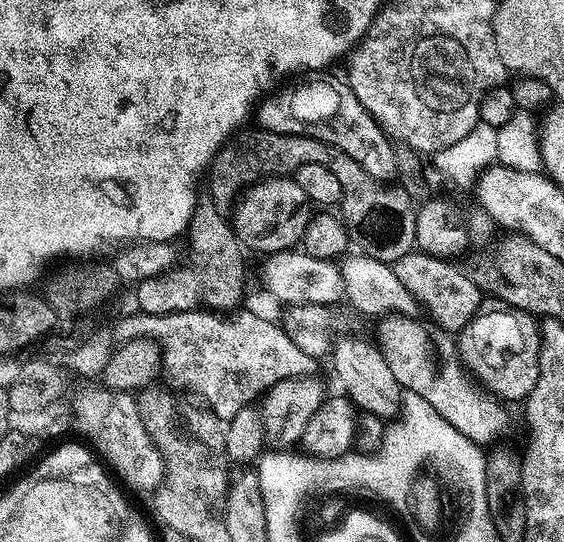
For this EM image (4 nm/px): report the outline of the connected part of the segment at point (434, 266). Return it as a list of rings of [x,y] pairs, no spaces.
[[[412,249],[405,257],[401,257],[393,264],[397,273],[397,281],[413,293],[413,297],[420,306],[429,311],[438,326],[448,333],[458,333],[463,330],[463,326],[481,310],[479,302],[485,299],[484,292],[471,279],[462,266],[454,267],[454,262],[438,255],[426,255],[423,251]]]

